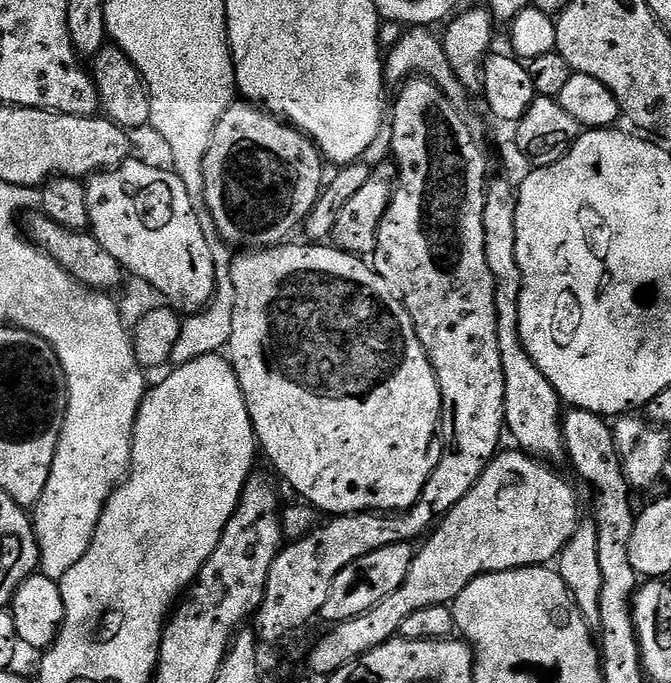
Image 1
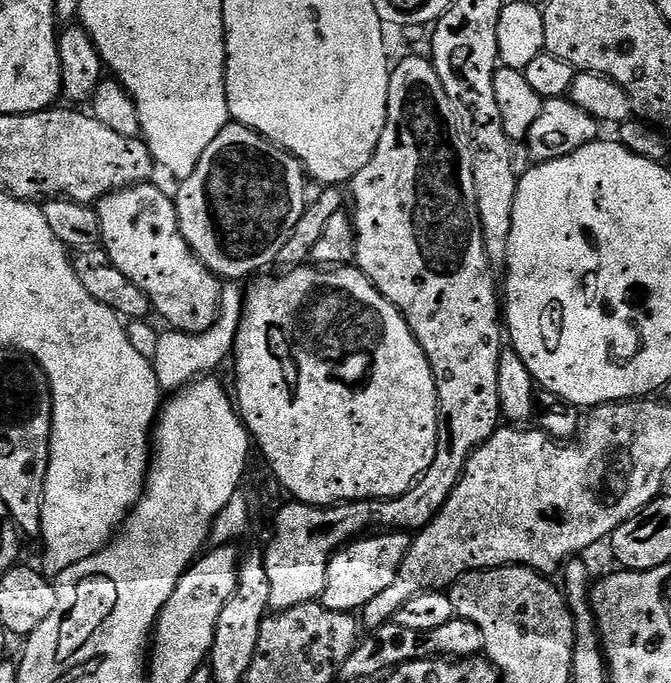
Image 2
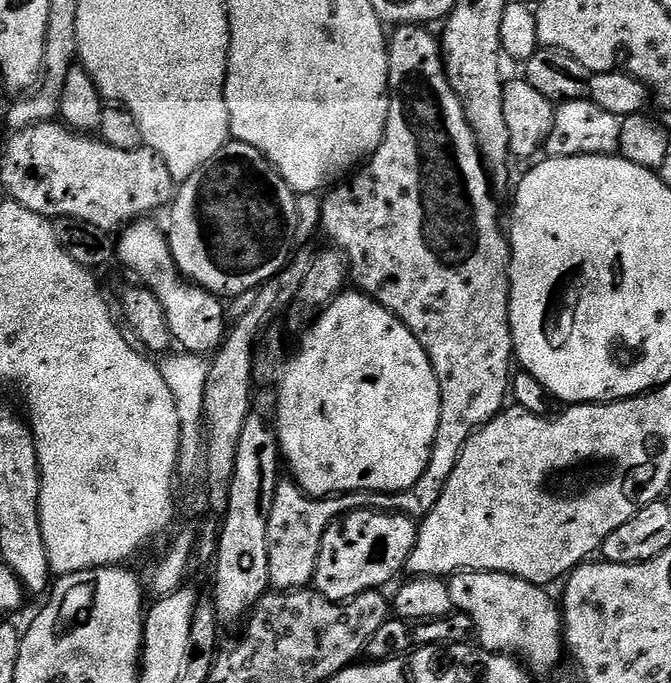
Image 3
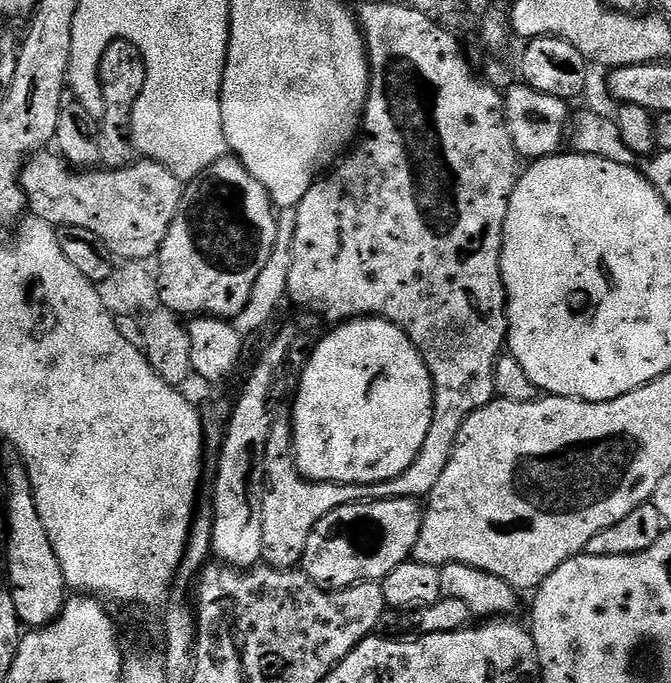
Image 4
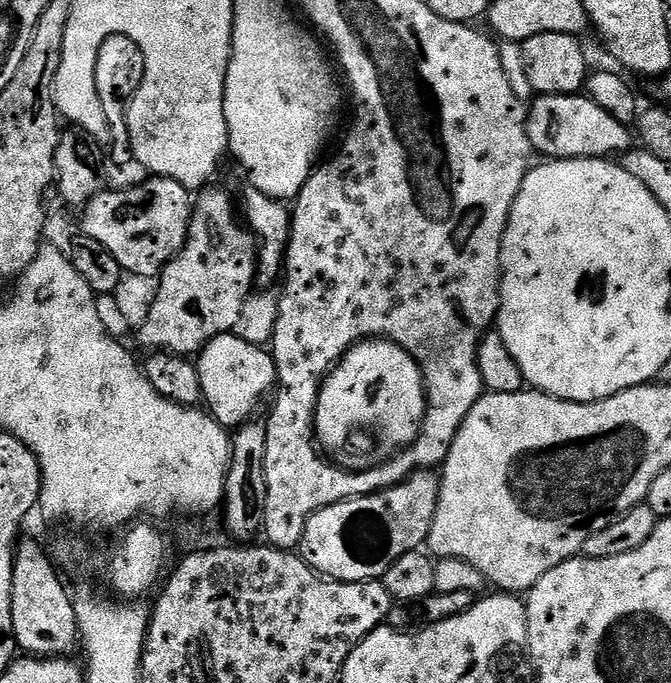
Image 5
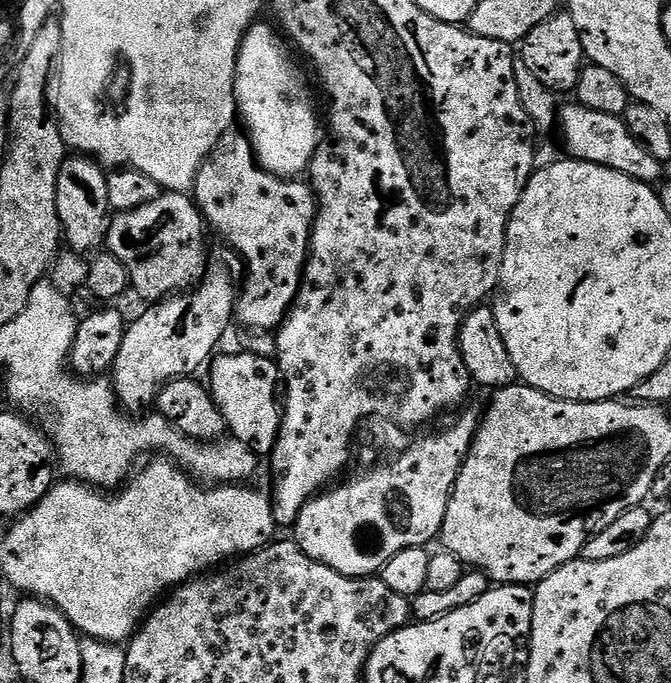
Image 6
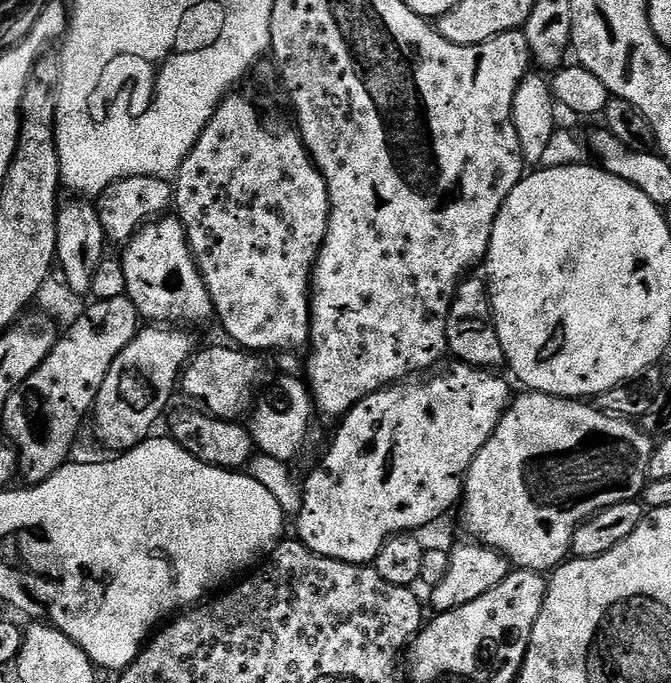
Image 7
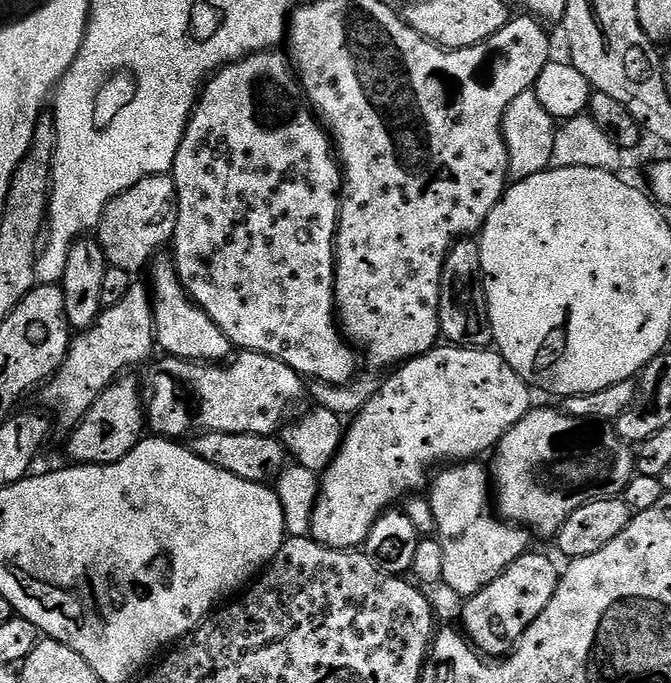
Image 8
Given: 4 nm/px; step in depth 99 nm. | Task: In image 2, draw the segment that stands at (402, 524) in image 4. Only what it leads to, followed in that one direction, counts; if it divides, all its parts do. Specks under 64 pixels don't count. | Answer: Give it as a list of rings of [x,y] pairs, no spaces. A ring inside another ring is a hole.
[[[385,532],[368,534],[345,544],[334,553],[326,570],[326,590],[322,597],[326,610],[356,614],[364,609],[370,598],[378,598],[378,594],[394,582],[412,542],[413,537],[407,532]]]

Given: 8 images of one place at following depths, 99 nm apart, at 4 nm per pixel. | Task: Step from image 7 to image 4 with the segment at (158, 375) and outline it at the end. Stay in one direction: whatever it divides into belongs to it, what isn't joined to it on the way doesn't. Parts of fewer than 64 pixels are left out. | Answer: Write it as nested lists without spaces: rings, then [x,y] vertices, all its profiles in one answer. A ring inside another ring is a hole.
[[[225,154],[202,174],[187,181],[178,214],[159,250],[161,262],[160,303],[181,318],[215,316],[232,320],[247,304],[258,274],[270,260],[278,238],[277,209],[270,194],[246,166],[231,154]]]

